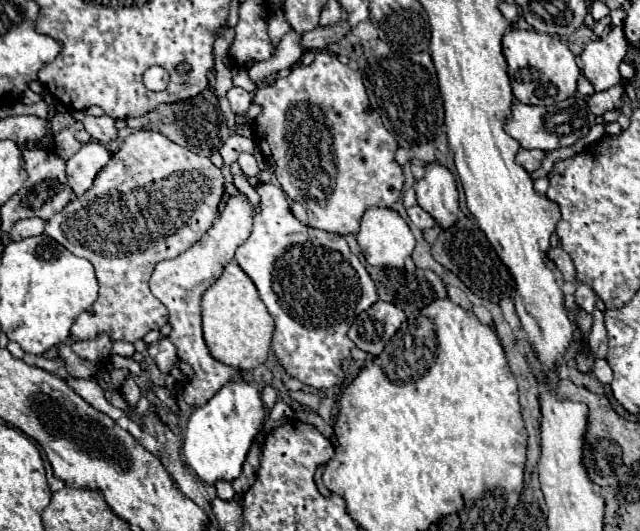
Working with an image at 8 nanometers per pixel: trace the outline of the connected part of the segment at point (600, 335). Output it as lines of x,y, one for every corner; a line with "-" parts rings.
596,299
596,307
594,307
594,327
592,327
592,333
590,333
590,349
594,353
594,357
598,359
604,359
606,357
606,351
608,351
608,335
606,335
606,329
604,329
604,303
600,299

